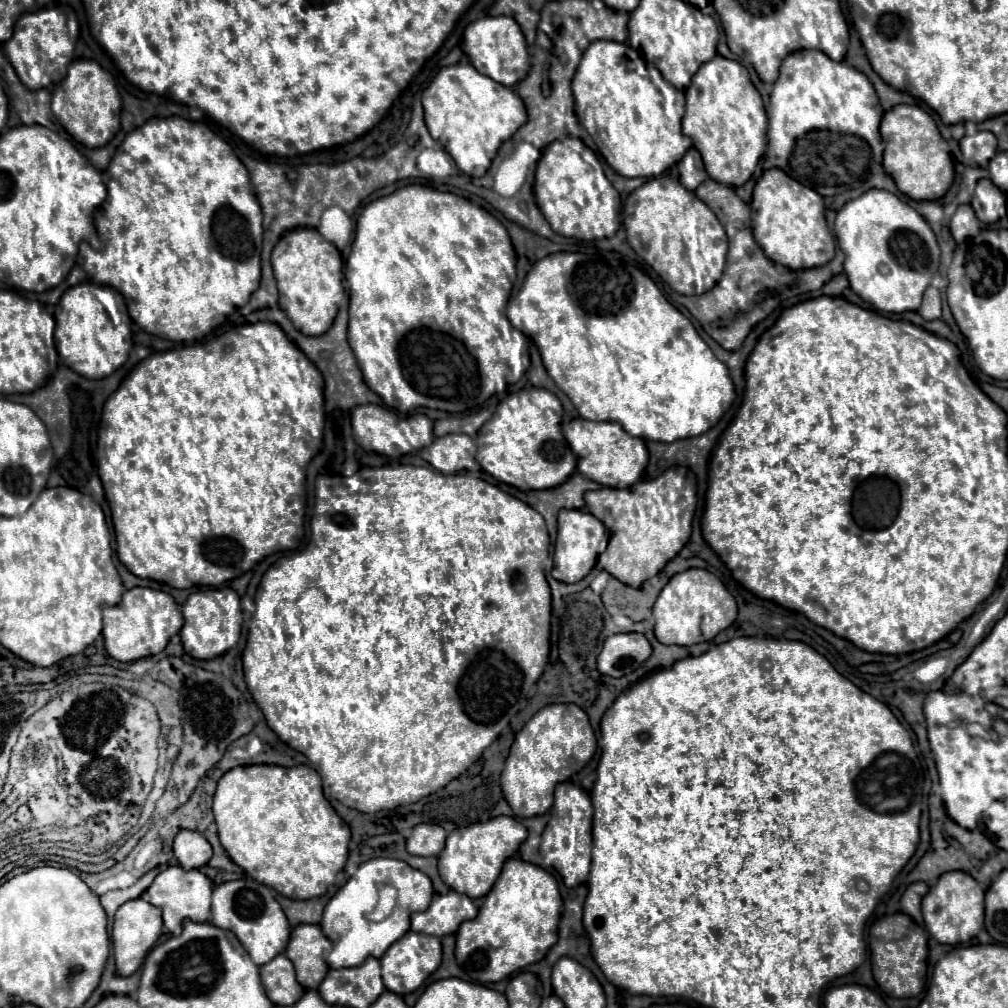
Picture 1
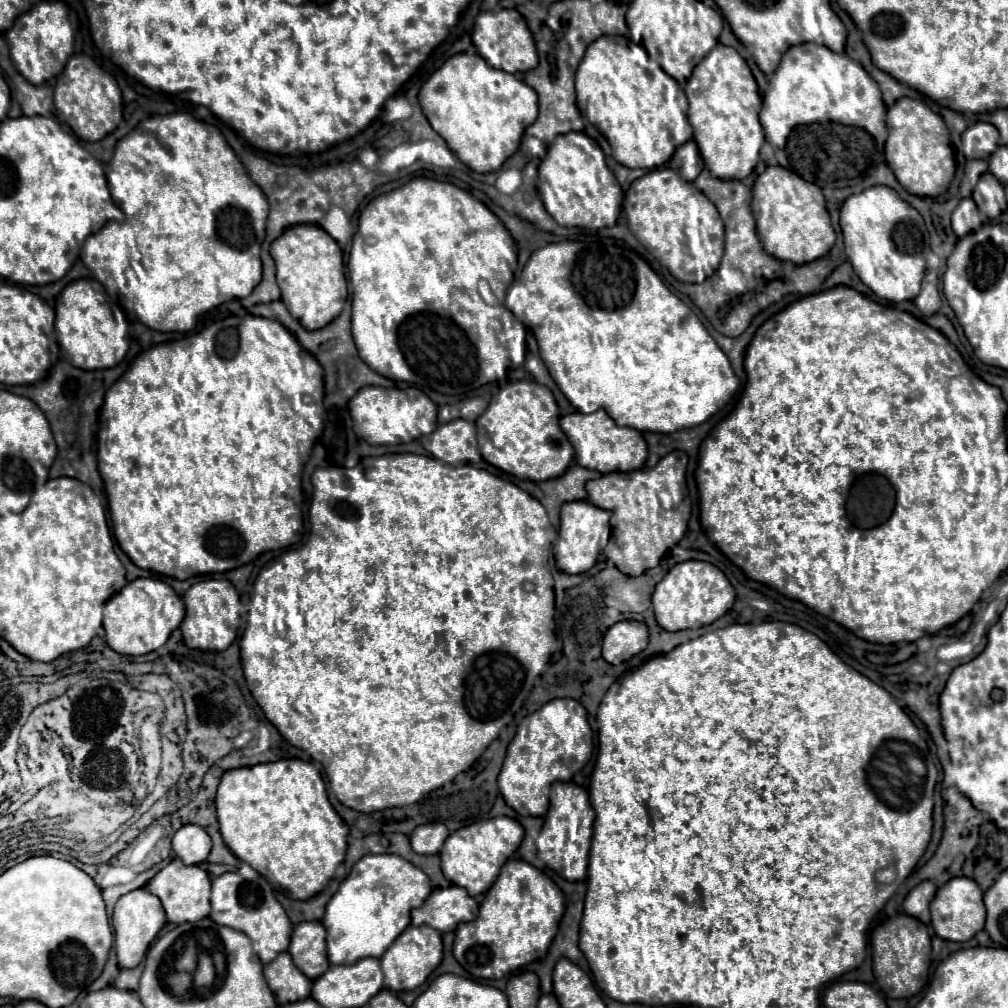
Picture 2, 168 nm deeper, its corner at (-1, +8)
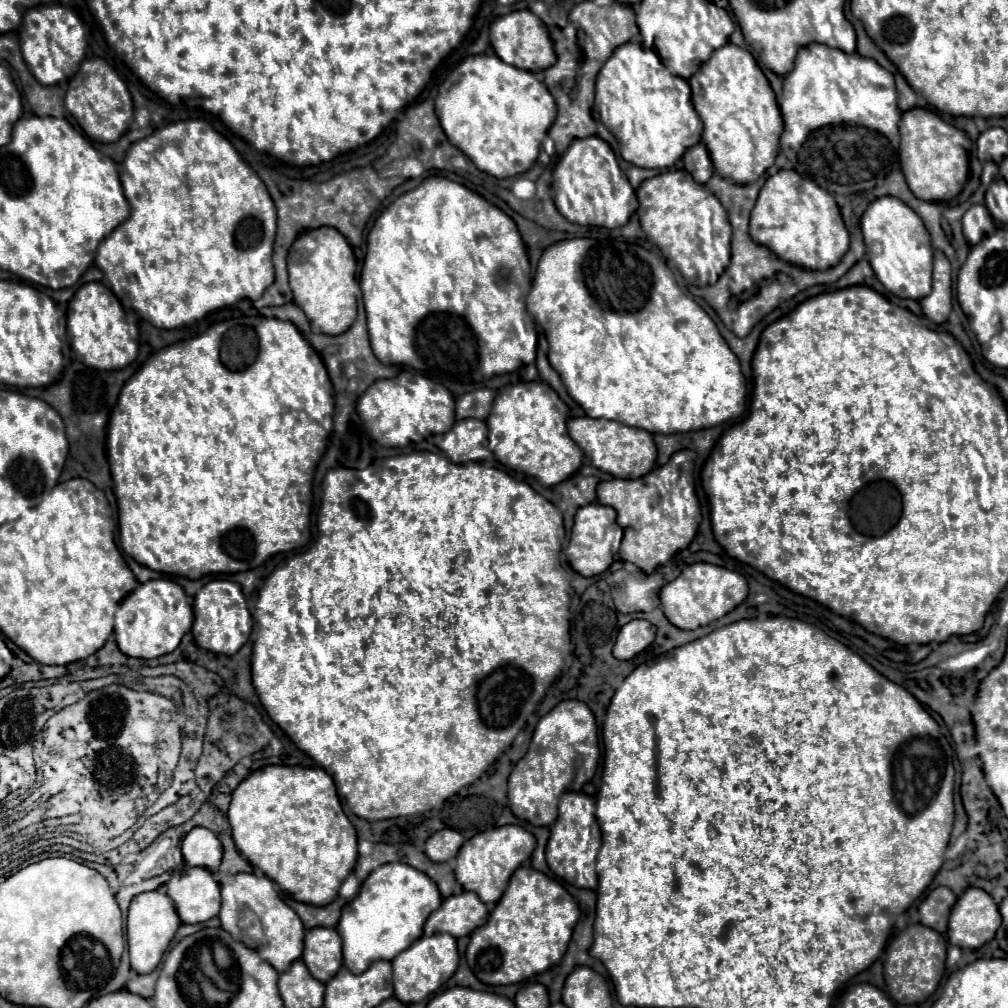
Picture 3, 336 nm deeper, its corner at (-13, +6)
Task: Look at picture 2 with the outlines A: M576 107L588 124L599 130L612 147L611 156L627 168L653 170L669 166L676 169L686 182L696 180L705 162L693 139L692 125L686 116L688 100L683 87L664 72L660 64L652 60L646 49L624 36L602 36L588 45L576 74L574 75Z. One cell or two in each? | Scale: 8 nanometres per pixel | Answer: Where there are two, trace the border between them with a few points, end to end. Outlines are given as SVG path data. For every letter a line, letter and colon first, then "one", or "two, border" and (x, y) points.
A: two, border (692, 139), (688, 139), (674, 151), (668, 160), (668, 165)

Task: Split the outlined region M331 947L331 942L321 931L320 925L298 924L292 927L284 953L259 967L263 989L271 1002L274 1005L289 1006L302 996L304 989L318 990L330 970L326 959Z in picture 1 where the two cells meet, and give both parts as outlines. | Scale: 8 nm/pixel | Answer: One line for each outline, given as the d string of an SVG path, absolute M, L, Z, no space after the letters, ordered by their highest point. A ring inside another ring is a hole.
M298 924L292 927L284 953L293 962L296 978L304 989L318 990L323 983L330 970L326 959L331 947L320 925Z
M285 953L261 965L259 972L263 989L274 1005L289 1006L302 996L304 987L299 984L293 962Z

